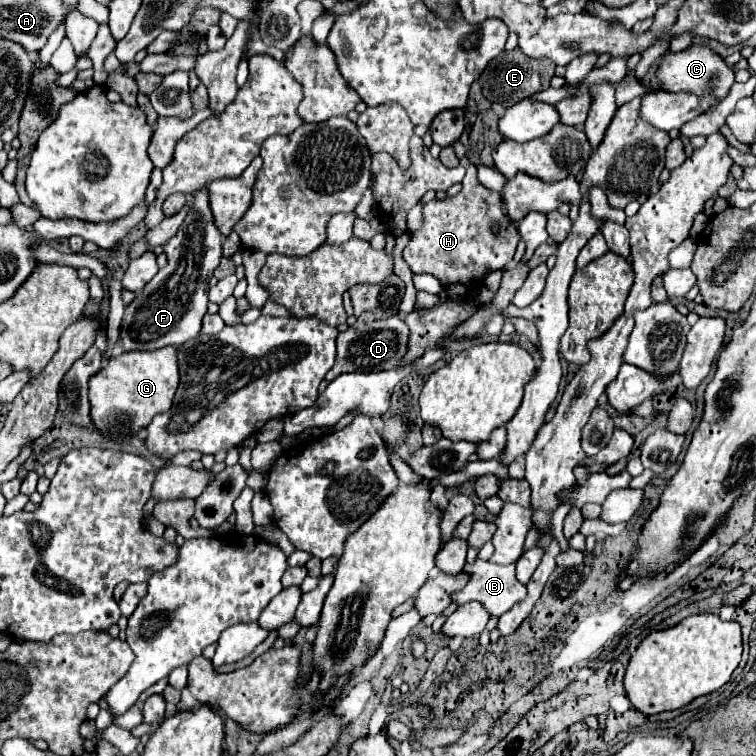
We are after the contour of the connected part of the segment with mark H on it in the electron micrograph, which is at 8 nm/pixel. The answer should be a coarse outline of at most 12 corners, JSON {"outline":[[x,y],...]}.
{"outline":[[466,168],[426,202],[402,258],[412,274],[474,290],[514,258],[500,196]]}

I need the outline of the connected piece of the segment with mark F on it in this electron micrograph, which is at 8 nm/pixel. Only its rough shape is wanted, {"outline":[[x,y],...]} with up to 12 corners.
{"outline":[[206,188],[126,308],[124,352],[200,334],[222,258]]}

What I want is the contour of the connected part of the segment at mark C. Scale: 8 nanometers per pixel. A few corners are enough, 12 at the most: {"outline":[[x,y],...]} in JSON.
{"outline":[[708,46],[668,52],[660,84],[670,92],[728,96],[734,68]]}

